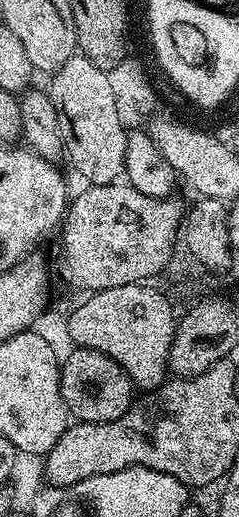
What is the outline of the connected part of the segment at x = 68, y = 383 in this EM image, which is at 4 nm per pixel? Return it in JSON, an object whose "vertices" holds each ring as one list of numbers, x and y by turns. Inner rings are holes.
{"vertices":[[75,347,61,361,60,390,67,413,84,424,103,424,120,418,136,399,136,389,128,374,108,354]]}

